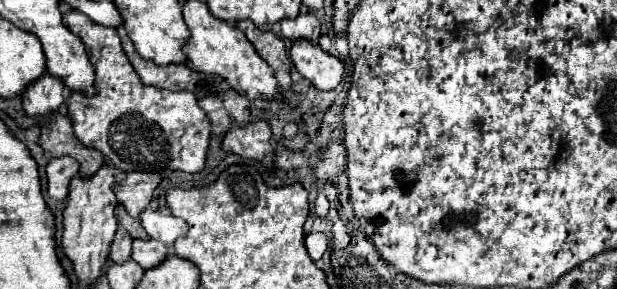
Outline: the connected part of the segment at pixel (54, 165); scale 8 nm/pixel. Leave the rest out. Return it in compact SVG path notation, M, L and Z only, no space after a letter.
M68 156L52 158L46 166L46 174L48 174L48 196L54 200L66 200L70 178L78 176L78 162Z

